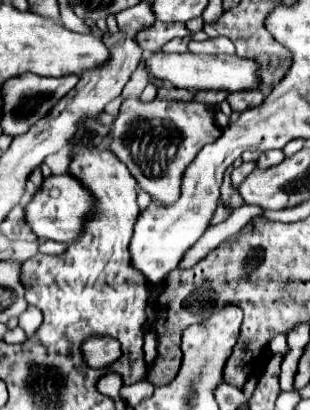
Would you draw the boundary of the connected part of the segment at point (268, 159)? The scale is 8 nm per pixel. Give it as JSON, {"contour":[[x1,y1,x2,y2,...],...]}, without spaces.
{"contour":[[279,150,279,152,265,152,265,154,261,154,259,160,257,160,257,168,271,168,271,166,277,166,283,158,285,158,285,156,283,156,281,150]]}

